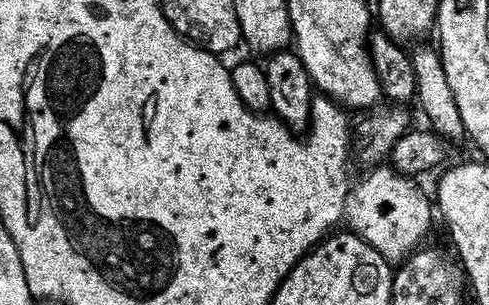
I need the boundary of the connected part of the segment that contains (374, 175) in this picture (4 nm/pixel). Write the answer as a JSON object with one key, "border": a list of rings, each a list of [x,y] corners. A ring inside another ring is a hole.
{"border":[[[376,166],[371,169],[369,176],[364,176],[360,180],[360,184],[356,184],[352,188],[352,205],[348,208],[348,220],[351,231],[355,232],[370,246],[374,246],[374,250],[378,250],[378,254],[382,254],[382,258],[386,258],[389,264],[399,266],[425,243],[424,235],[428,232],[428,227],[432,224],[432,212],[434,216],[434,204],[431,199],[424,197],[424,192],[419,188],[415,179],[407,176],[401,176],[395,168],[391,166]]]}

